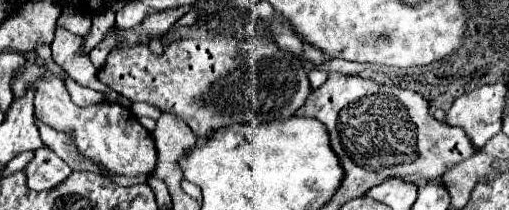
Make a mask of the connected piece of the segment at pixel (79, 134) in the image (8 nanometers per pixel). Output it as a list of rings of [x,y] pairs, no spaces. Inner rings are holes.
[[[57,77],[39,81],[35,87],[35,115],[59,131],[71,131],[75,147],[83,157],[101,163],[109,173],[115,175],[151,175],[157,163],[157,149],[153,135],[133,119],[133,113],[123,105],[97,103],[91,107],[75,107],[63,81]]]

